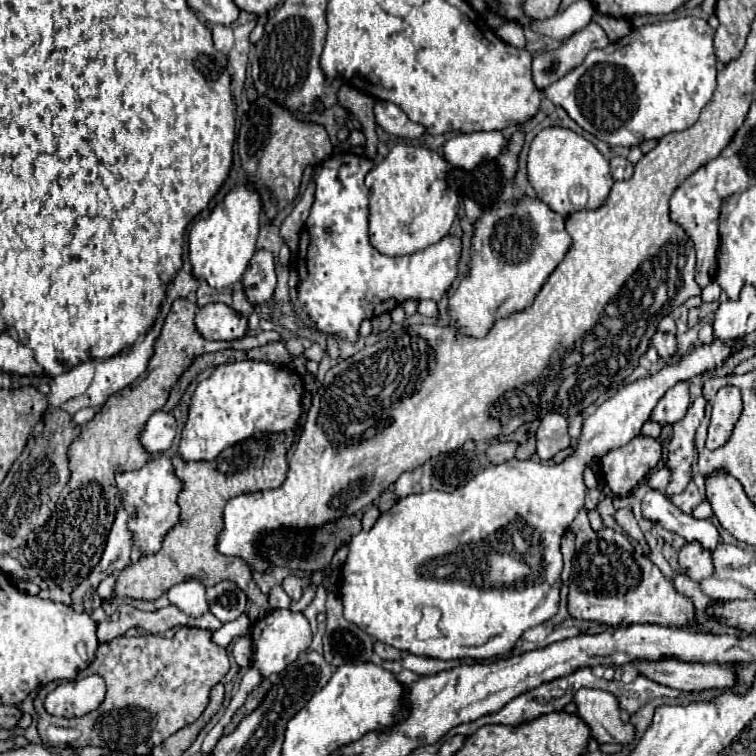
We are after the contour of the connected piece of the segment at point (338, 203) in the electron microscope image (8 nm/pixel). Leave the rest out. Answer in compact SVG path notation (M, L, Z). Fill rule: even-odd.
M342 152L326 158L322 164L314 168L316 196L300 236L300 248L298 248L298 260L296 260L296 270L300 276L298 300L302 302L304 312L316 322L318 330L326 334L334 332L340 338L346 338L352 342L358 338L358 326L364 318L374 318L384 312L390 312L394 306L402 304L408 298L440 300L456 278L456 272L458 272L456 266L462 252L460 238L454 238L454 236L446 236L440 242L428 246L426 250L414 252L410 256L400 256L400 258L390 258L374 250L368 242L368 192L364 186L364 176L370 172L372 166L374 164L368 156Z

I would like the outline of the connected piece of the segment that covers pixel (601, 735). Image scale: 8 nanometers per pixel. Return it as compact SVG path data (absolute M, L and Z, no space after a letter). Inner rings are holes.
M582 688L576 692L574 702L578 706L578 716L588 724L592 738L600 744L632 744L636 728L628 718L622 718L614 694Z

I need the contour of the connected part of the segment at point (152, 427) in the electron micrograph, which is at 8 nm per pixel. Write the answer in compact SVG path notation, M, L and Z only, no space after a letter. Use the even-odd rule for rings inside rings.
M154 412L138 434L140 444L150 456L164 454L172 448L172 440L176 434L176 420L168 412Z

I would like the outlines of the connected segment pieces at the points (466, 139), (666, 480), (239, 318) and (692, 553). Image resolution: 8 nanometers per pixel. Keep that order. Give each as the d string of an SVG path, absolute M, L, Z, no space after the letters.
M472 132L448 140L442 148L444 158L464 170L476 168L480 162L494 160L508 148L508 138L502 132Z
M662 466L662 468L658 468L658 470L654 470L654 472L650 474L648 484L650 484L650 488L664 492L666 486L670 484L670 480L672 480L672 472L670 472L670 468L668 468L668 466Z
M206 304L196 314L196 330L206 340L238 340L248 330L248 320L226 304Z
M698 542L684 544L682 550L678 552L678 558L680 558L680 568L688 570L684 574L690 576L694 582L702 582L704 578L710 578L714 574L712 556L708 550L698 546Z

